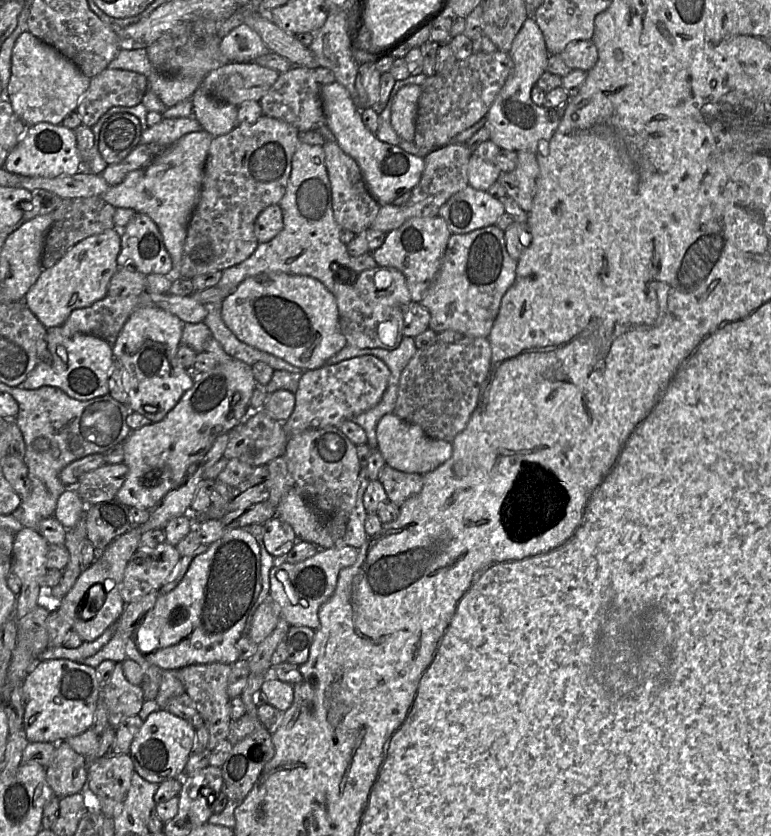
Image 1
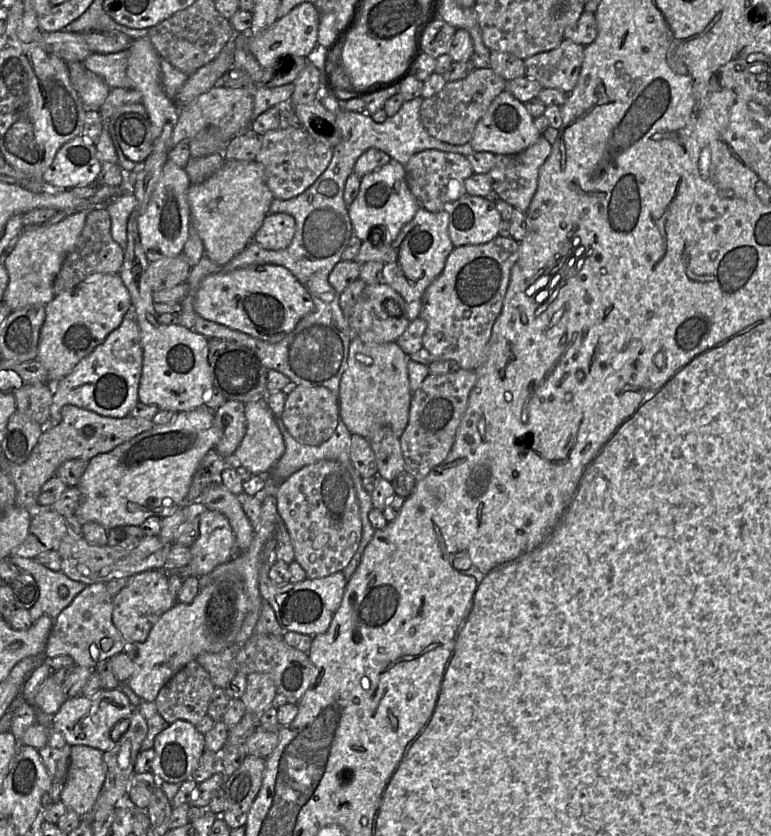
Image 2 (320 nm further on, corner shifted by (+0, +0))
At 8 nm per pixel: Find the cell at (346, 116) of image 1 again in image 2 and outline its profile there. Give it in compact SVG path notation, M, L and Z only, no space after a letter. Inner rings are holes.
M391 159L379 170L361 177L359 193L348 211L354 235L361 241L372 241L375 234L380 243L392 244L401 229L413 219L418 208L419 204L408 187L404 166Z

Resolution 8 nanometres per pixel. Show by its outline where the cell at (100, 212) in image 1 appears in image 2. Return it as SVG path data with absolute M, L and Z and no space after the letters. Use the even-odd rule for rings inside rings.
M95 208L88 211L83 230L73 249L66 255L54 280L54 295L70 290L93 274L119 273L123 260L124 250L111 236L110 216L107 209Z

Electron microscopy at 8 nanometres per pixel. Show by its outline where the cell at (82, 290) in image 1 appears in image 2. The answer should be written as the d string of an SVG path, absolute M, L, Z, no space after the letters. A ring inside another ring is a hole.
M93 274L75 287L55 295L45 304L45 320L39 334L37 359L45 367L49 381L56 383L67 376L75 366L102 344L107 336L117 329L131 306L131 298L120 274Z

